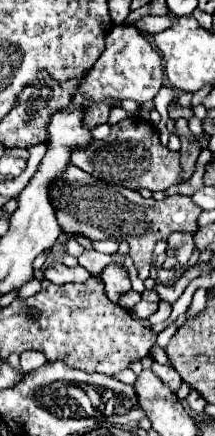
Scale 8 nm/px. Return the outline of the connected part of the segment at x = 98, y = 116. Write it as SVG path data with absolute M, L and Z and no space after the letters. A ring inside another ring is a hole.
M105 101L105 103L87 103L85 105L85 115L83 115L85 127L93 129L93 127L97 127L101 123L107 123L109 111L111 111L111 103L109 101Z

